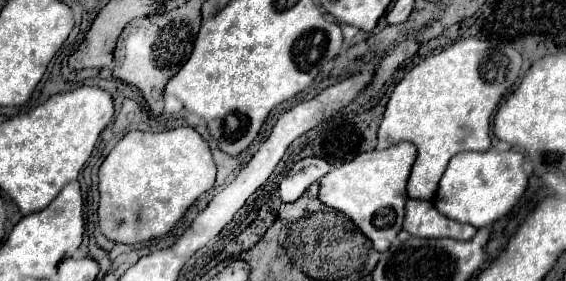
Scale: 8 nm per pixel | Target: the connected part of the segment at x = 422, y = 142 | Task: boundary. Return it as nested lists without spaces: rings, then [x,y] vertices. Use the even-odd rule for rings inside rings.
[[[469,37],[421,61],[393,89],[377,131],[377,149],[391,147],[399,141],[409,141],[417,147],[417,159],[407,183],[407,195],[411,199],[405,205],[403,221],[403,229],[409,235],[421,239],[449,237],[469,241],[477,233],[473,225],[447,219],[431,201],[421,199],[433,199],[439,179],[453,155],[491,149],[489,117],[505,91],[517,81],[519,69],[521,55],[511,45],[491,45],[489,41]]]

